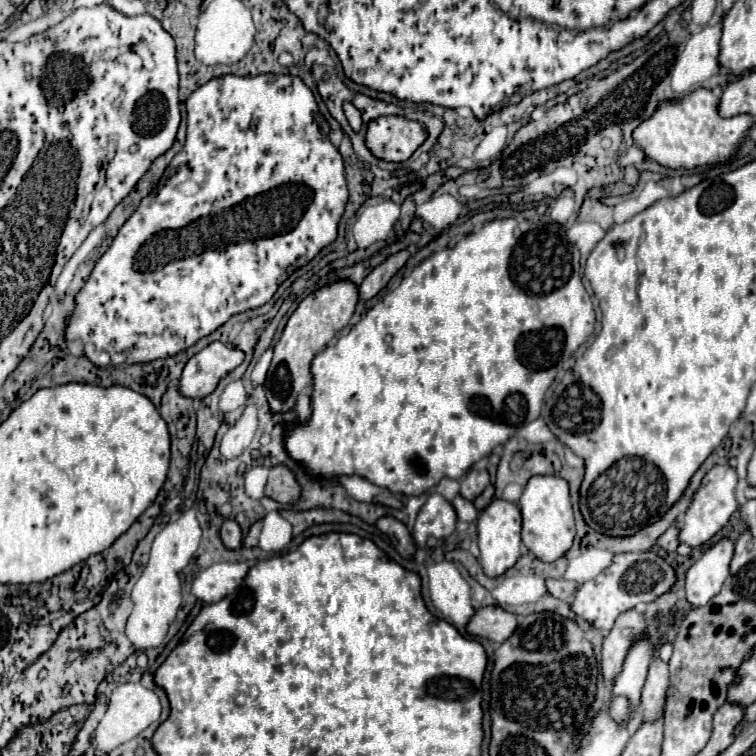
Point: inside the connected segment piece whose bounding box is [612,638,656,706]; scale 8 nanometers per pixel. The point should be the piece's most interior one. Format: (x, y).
(629, 683)

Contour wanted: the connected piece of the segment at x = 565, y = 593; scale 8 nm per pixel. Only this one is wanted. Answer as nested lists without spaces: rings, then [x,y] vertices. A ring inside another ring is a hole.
[[[546,580],[546,584],[548,584],[548,592],[560,600],[570,600],[580,586],[578,582],[570,582],[570,580]]]

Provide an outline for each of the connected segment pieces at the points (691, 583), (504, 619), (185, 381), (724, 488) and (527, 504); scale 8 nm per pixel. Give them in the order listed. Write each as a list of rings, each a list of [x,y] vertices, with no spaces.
[[[722,538],[692,564],[692,568],[686,574],[686,600],[694,608],[708,604],[720,592],[728,576],[732,554],[734,542]]]
[[[486,606],[474,614],[474,618],[468,624],[468,634],[488,638],[492,642],[502,644],[512,636],[512,632],[518,628],[516,614],[510,614],[502,610],[500,606]]]
[[[212,342],[208,344],[202,352],[194,354],[188,364],[184,366],[184,372],[182,372],[182,378],[180,378],[180,392],[188,398],[204,398],[208,394],[212,394],[218,386],[218,382],[228,374],[232,372],[236,366],[240,366],[244,362],[244,352],[238,350],[238,348],[232,348],[232,346],[226,346],[222,342]]]
[[[724,464],[724,466],[714,466],[702,480],[698,492],[694,494],[694,500],[690,504],[690,508],[684,514],[684,528],[680,530],[680,540],[688,546],[702,546],[706,544],[716,532],[720,532],[730,516],[738,510],[738,500],[736,500],[736,484],[738,484],[738,474],[732,466]]]
[[[532,476],[524,486],[518,506],[522,512],[522,544],[528,548],[528,552],[542,562],[562,558],[570,550],[576,536],[568,482],[560,476]]]

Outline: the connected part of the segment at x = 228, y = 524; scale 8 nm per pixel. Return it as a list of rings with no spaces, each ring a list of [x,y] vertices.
[[[226,520],[220,528],[220,538],[224,542],[224,546],[228,550],[238,550],[242,548],[242,532],[240,532],[240,526],[234,522],[234,520]]]

